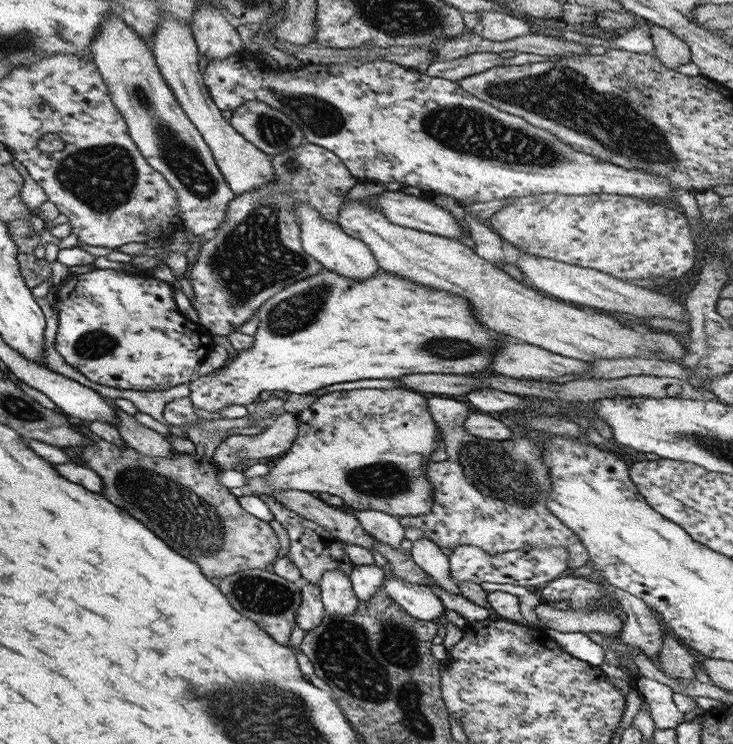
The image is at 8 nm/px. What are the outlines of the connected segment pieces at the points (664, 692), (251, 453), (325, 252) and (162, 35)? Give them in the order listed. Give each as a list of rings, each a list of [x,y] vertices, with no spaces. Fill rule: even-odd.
[[[628,672],[631,684],[642,694],[651,710],[656,728],[676,728],[684,720],[682,713],[672,701],[672,688],[644,676]]]
[[[284,412],[270,428],[256,436],[230,435],[214,453],[213,459],[223,470],[237,469],[242,457],[269,461],[287,453],[298,434],[296,413]]]
[[[296,204],[292,214],[300,221],[300,238],[304,252],[323,265],[323,269],[330,270],[352,281],[366,281],[373,278],[379,271],[378,263],[372,251],[357,238],[348,236],[338,222],[324,220],[318,210],[310,204]]]
[[[162,18],[151,40],[156,65],[164,80],[172,89],[176,100],[194,126],[200,131],[206,144],[211,148],[216,164],[228,184],[228,188],[235,192],[247,193],[258,189],[274,179],[274,168],[268,155],[248,142],[226,119],[222,117],[221,110],[215,105],[208,89],[206,89],[203,75],[198,66],[198,47],[194,40],[191,26],[170,18]]]

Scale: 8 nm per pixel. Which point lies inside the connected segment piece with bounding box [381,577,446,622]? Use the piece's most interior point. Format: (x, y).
(418, 600)

